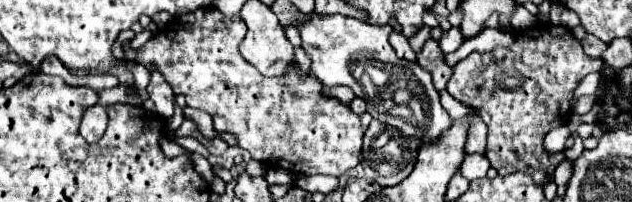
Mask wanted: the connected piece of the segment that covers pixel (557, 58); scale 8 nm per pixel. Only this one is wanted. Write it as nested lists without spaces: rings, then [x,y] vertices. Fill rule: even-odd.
[[[540,24],[532,30],[518,32],[516,36],[518,38],[510,48],[496,48],[488,54],[474,52],[458,62],[446,90],[462,104],[476,108],[480,118],[486,122],[486,158],[500,176],[526,172],[534,182],[542,184],[546,176],[564,160],[560,152],[548,154],[542,140],[552,128],[558,128],[570,120],[568,113],[574,88],[586,74],[598,72],[602,68],[602,60],[586,56],[582,44],[566,26]],[[530,166],[544,172],[530,172]]]

